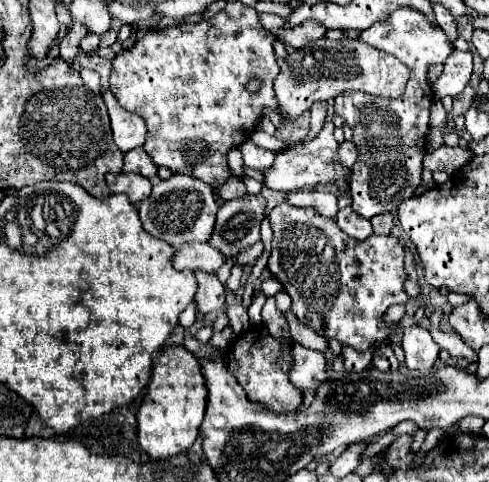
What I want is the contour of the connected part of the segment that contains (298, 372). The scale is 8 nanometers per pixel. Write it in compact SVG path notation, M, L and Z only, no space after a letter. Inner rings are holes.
M300 344L294 346L292 350L294 354L294 364L290 370L290 382L294 386L306 386L316 390L320 382L324 382L326 378L326 358L322 352L318 350L310 350L304 348Z

